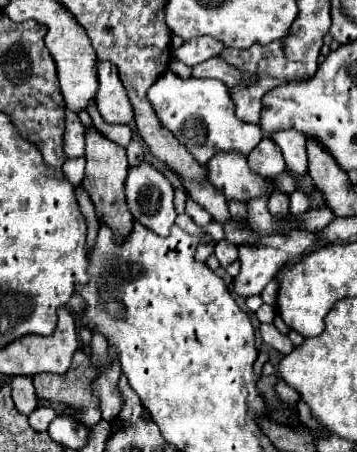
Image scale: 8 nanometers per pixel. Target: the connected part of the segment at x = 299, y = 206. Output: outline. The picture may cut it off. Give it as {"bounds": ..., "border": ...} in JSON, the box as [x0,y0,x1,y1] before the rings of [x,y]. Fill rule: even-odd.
{"bounds":[289,189,311,214],"border":[[[297,189],[289,195],[289,210],[292,214],[303,214],[311,209],[310,196],[302,189]]]}

